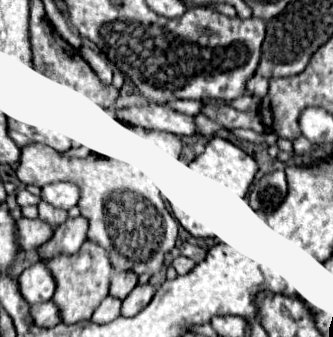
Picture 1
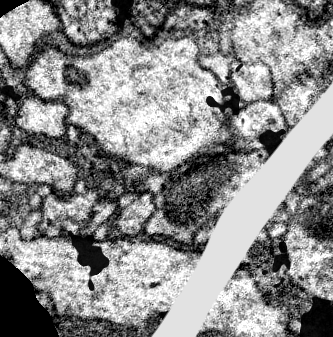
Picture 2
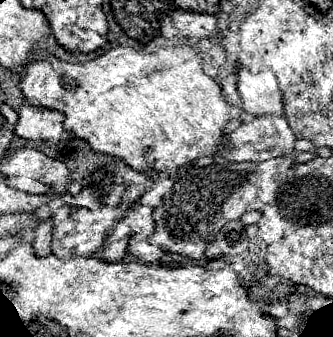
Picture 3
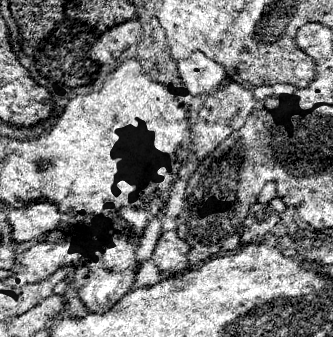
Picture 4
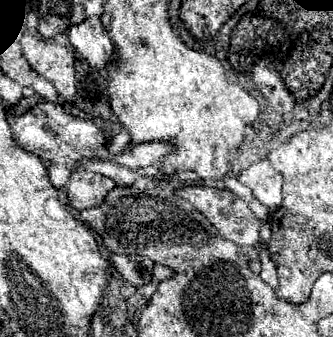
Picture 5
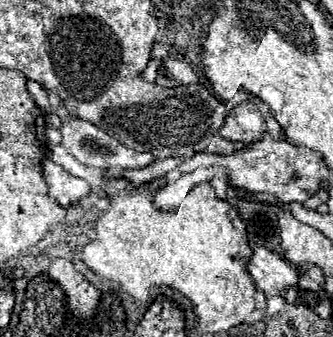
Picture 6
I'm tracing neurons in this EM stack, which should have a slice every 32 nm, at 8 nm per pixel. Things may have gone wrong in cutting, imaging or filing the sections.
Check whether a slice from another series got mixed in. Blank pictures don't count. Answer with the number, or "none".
1

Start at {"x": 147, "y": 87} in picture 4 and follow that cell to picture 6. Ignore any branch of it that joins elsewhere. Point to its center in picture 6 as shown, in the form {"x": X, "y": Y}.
{"x": 193, "y": 242}

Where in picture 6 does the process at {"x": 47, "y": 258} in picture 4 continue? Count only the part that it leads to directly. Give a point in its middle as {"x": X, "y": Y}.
{"x": 301, "y": 245}

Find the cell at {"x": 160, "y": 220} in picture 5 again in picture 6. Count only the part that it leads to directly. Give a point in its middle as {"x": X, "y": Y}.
{"x": 74, "y": 23}

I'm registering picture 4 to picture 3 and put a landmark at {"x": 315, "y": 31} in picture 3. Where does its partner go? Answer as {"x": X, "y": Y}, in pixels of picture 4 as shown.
{"x": 214, "y": 2}

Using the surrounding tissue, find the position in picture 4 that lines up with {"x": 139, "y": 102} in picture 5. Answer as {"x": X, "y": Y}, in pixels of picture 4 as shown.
{"x": 99, "y": 186}

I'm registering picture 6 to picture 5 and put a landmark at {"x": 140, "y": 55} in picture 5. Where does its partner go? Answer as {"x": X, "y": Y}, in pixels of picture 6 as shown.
{"x": 219, "y": 265}

